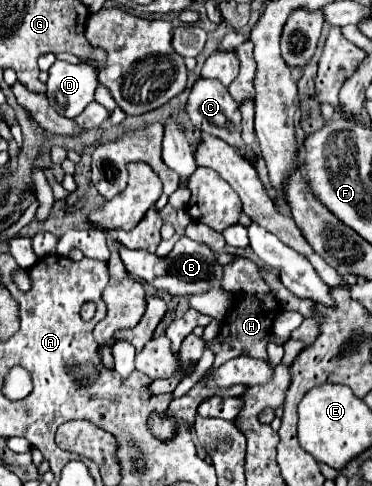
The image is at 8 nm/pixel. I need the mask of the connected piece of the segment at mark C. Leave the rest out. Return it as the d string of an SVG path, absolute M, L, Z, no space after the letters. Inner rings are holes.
M197 80L195 86L191 88L191 94L189 94L189 102L187 102L187 114L191 118L191 122L201 130L201 132L207 132L207 134L213 134L221 140L225 140L227 144L235 146L239 150L239 154L243 158L247 158L253 166L253 158L249 156L247 148L245 148L245 142L241 140L241 112L239 112L239 104L231 98L229 90L219 82L219 80Z

